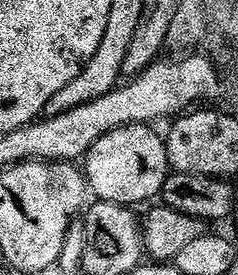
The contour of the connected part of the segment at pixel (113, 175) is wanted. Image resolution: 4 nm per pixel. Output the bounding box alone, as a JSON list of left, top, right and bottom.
[84,123,172,205]

